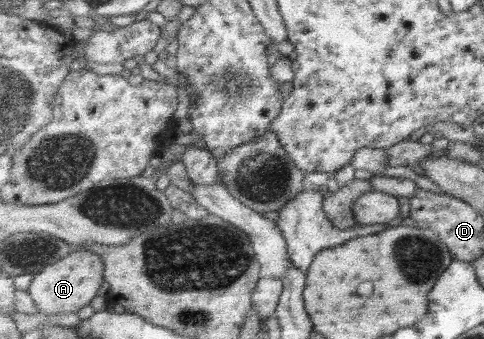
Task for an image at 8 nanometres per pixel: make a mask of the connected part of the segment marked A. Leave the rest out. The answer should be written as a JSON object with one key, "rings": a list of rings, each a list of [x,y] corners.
{"rings":[[[71,250],[69,254],[53,265],[43,267],[36,273],[29,287],[29,294],[33,297],[38,309],[44,315],[69,315],[78,313],[82,307],[90,305],[96,293],[105,282],[104,260],[97,253],[86,250]]]}

